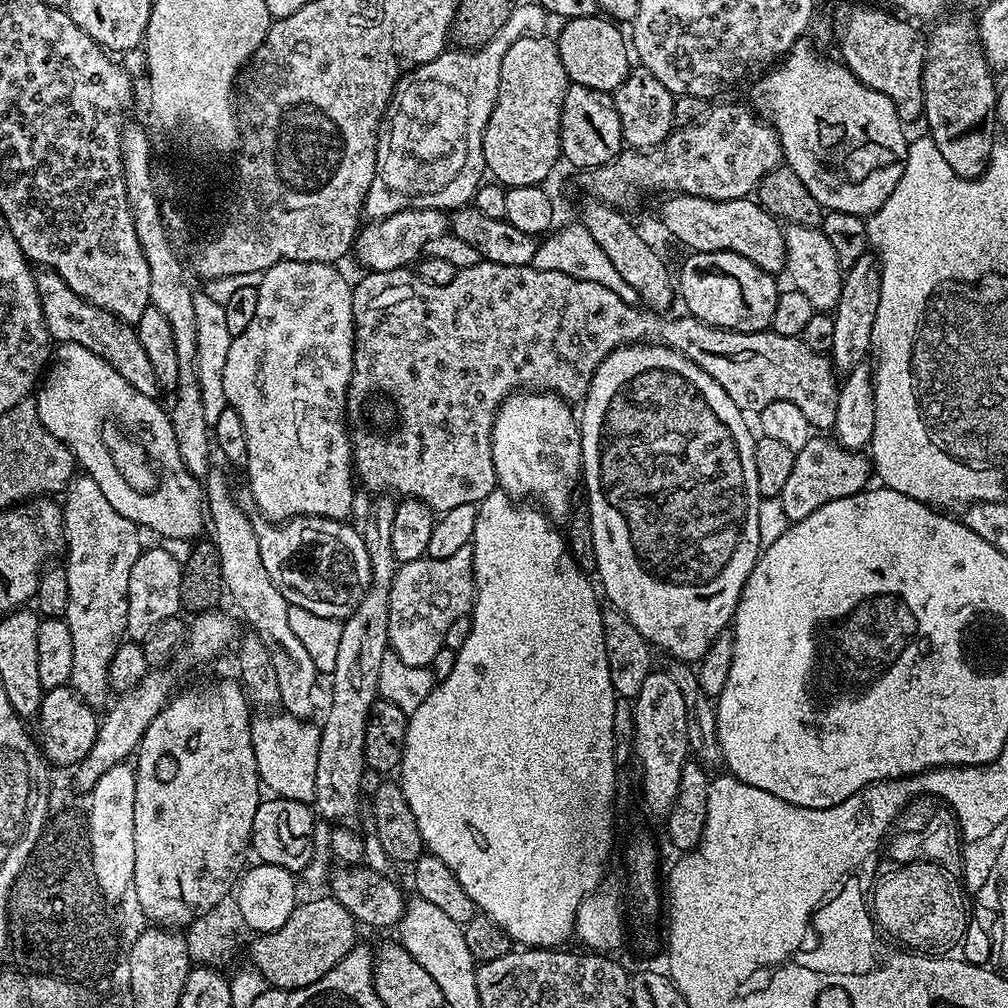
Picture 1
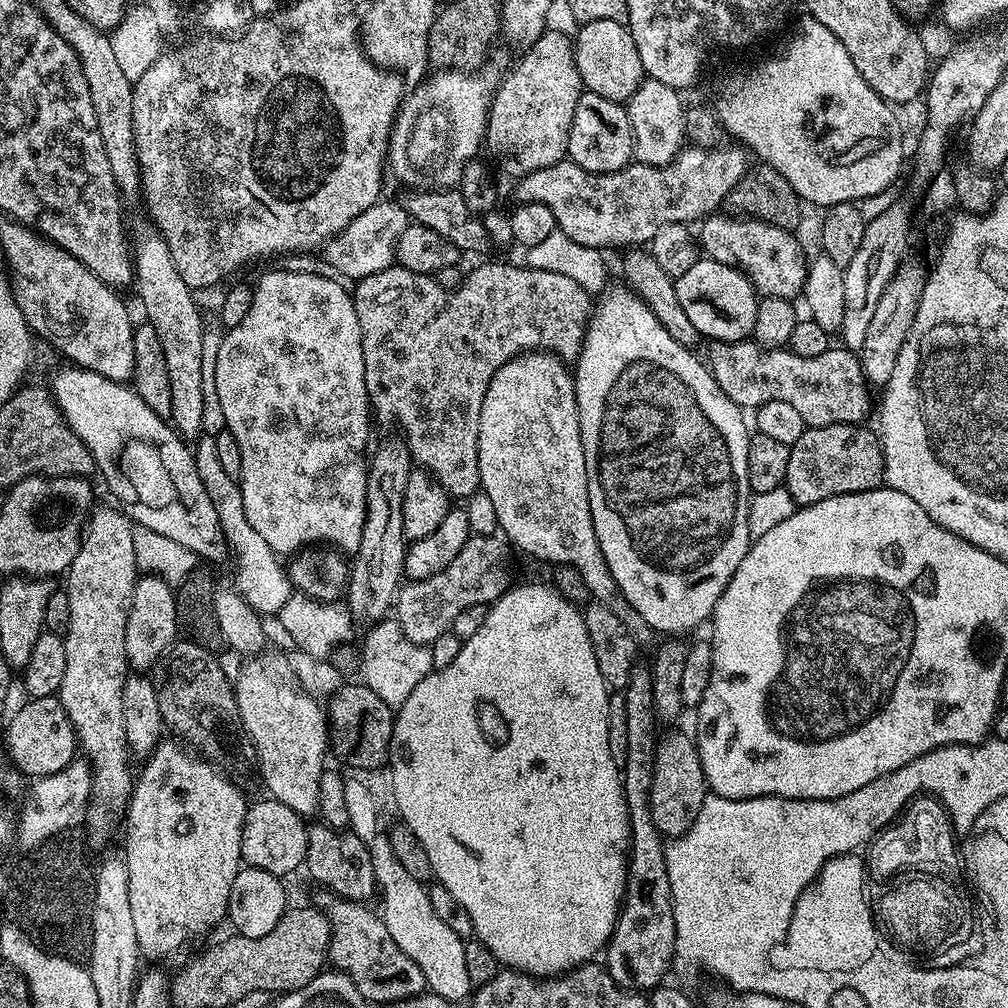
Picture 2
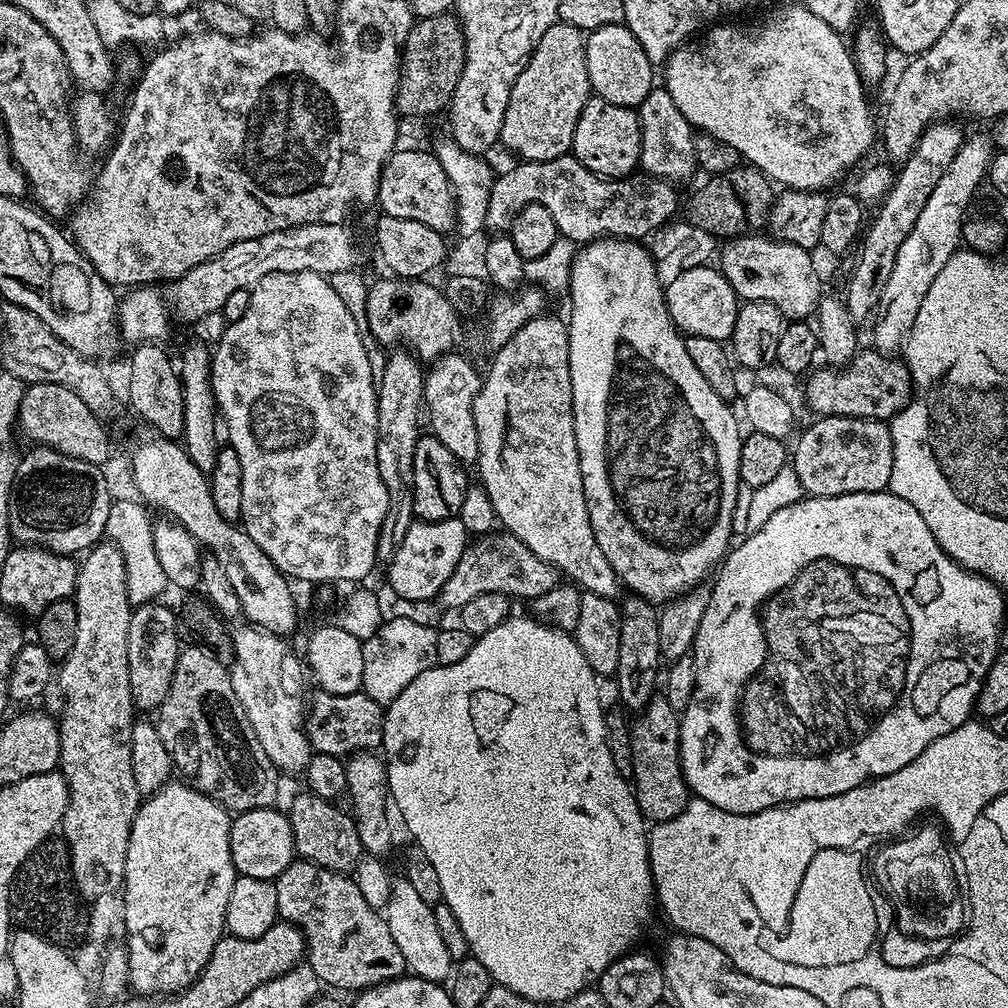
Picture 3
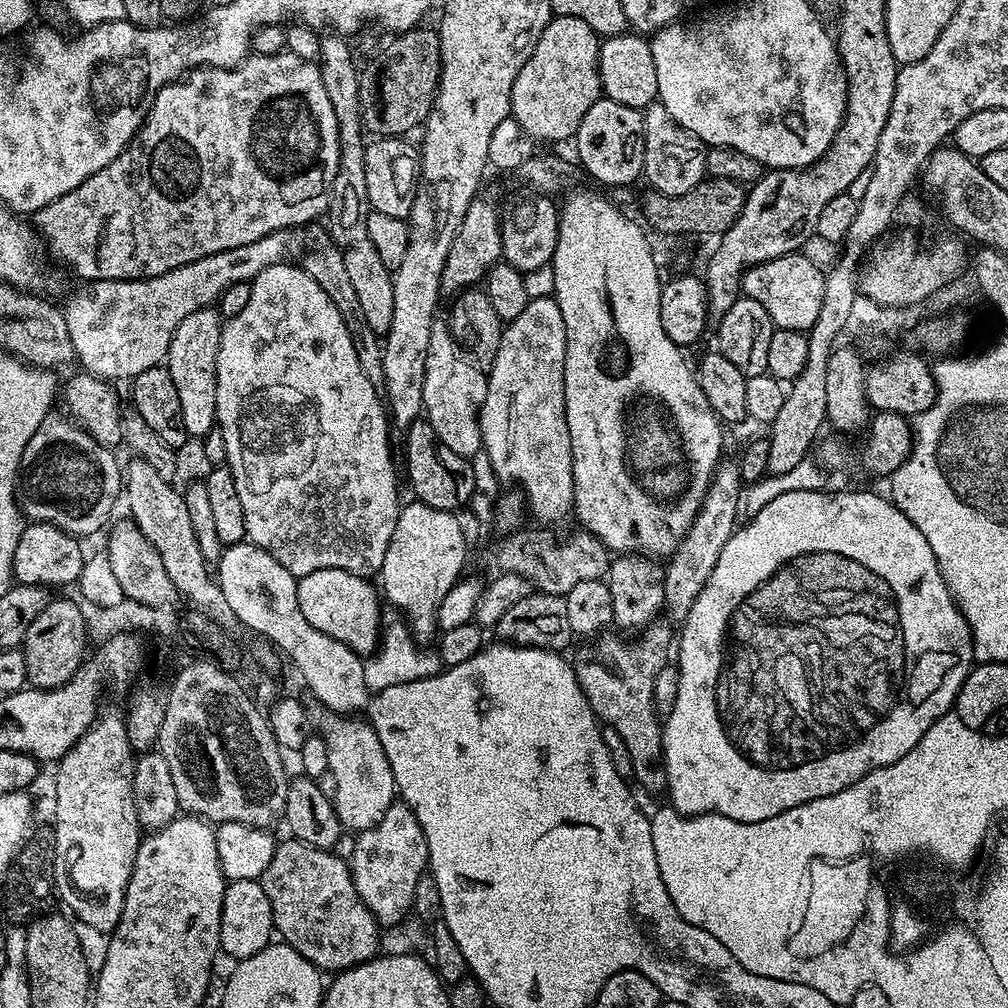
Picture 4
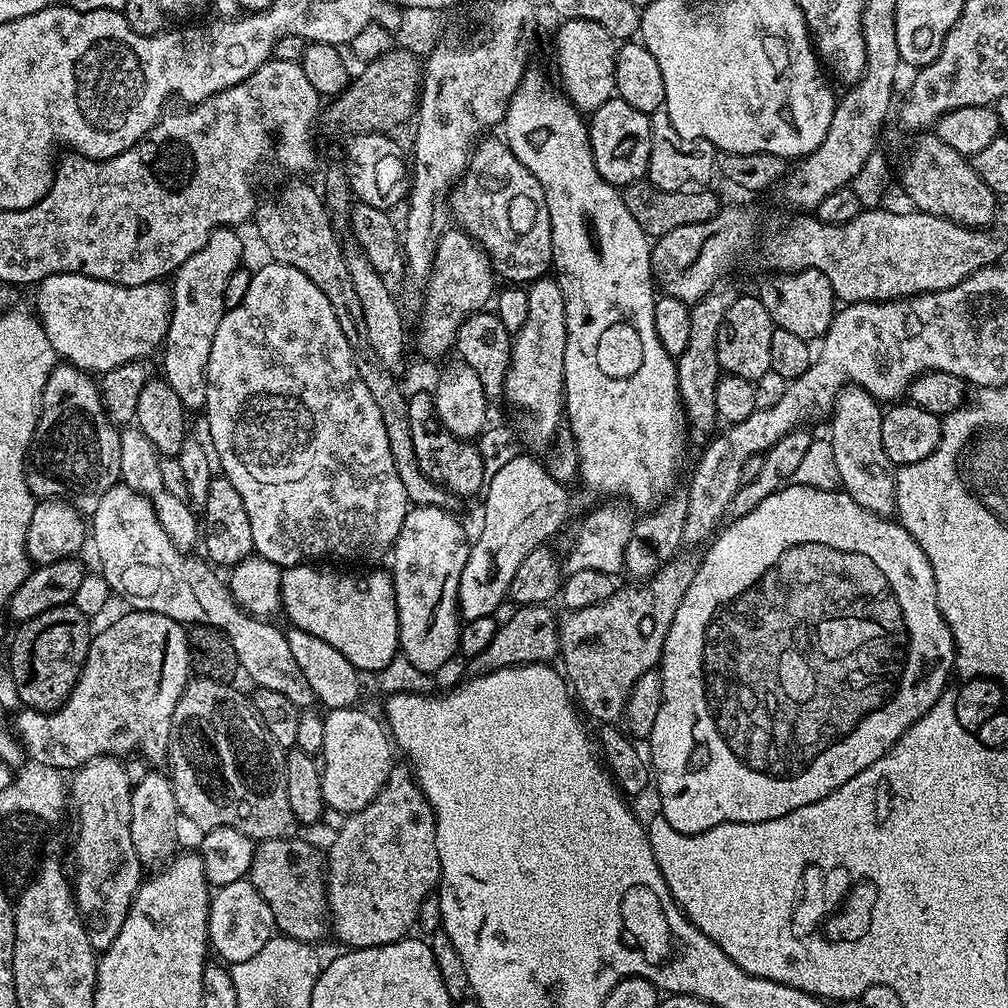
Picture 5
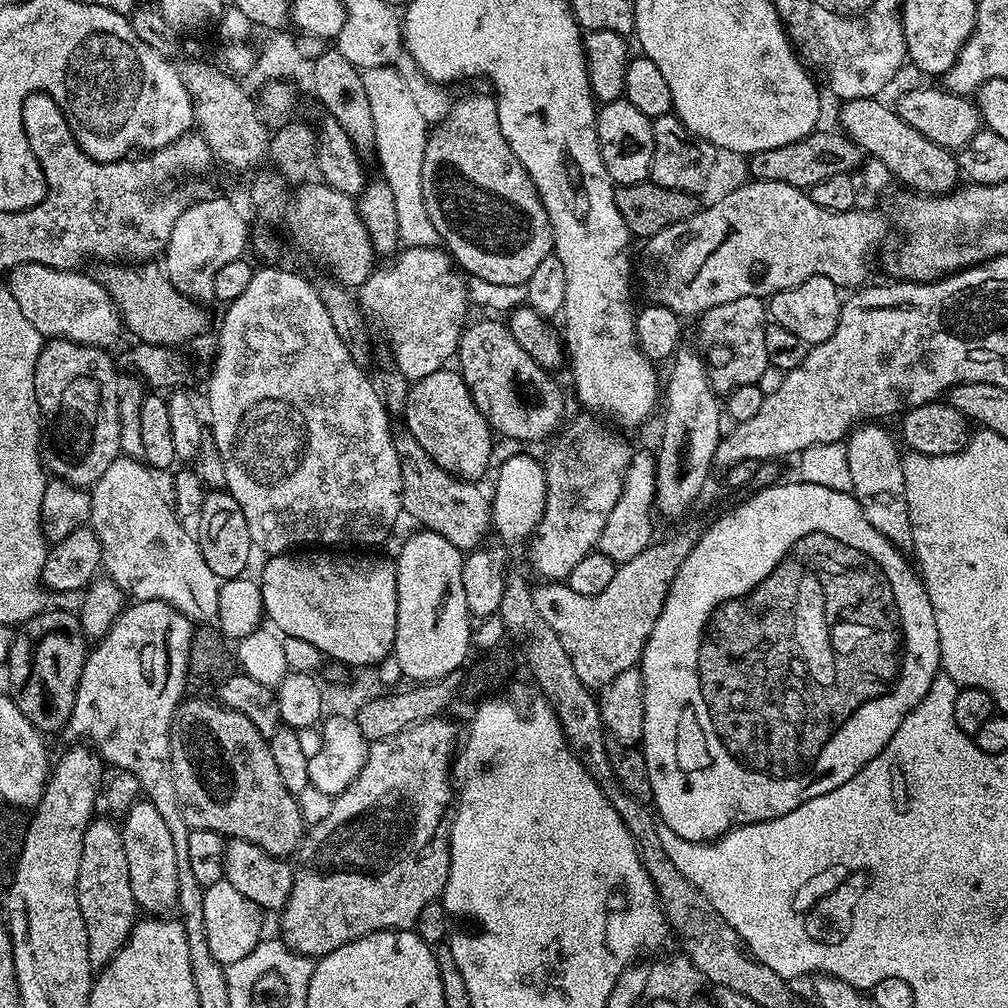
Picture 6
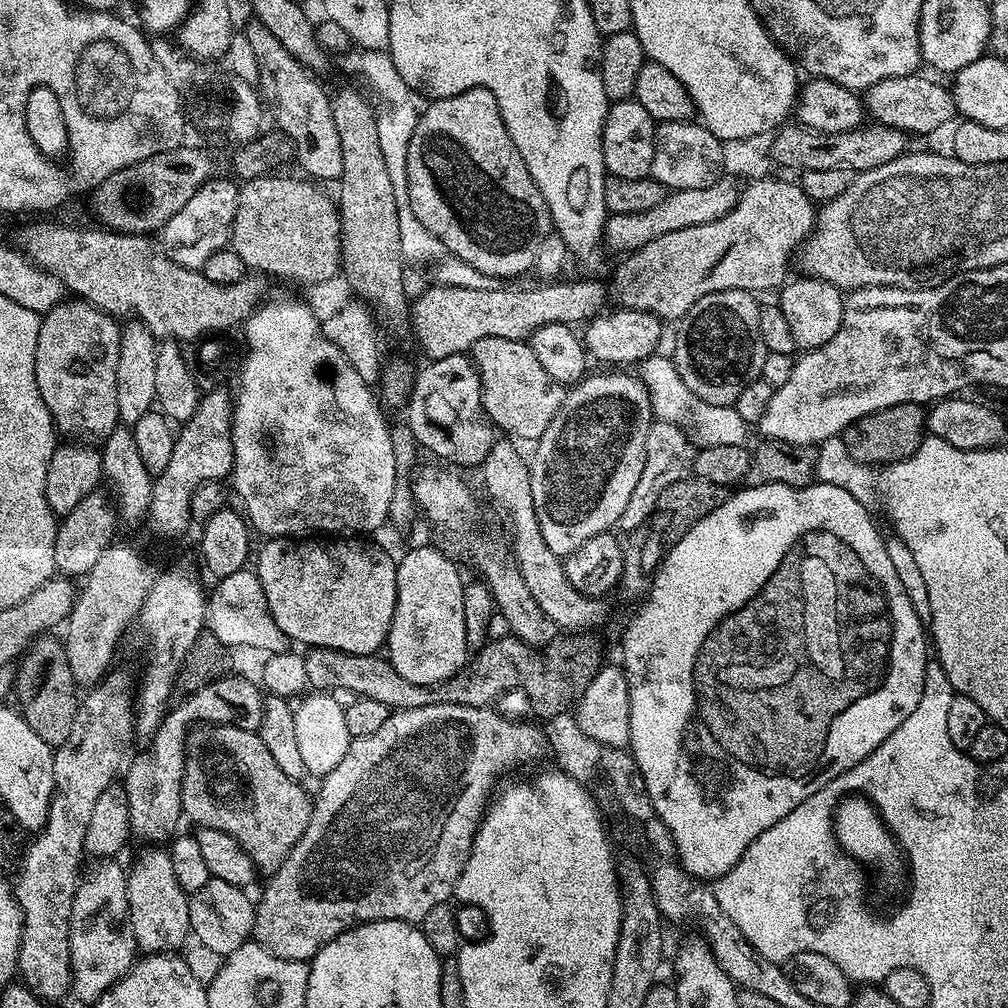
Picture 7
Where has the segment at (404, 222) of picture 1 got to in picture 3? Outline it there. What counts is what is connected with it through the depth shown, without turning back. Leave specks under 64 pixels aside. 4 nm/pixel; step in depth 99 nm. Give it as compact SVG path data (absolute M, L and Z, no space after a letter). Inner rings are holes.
M343 223L303 224L297 228L274 230L274 234L262 234L262 238L257 240L234 242L234 246L222 250L220 256L215 256L194 266L194 270L190 270L175 281L171 285L172 304L182 319L204 320L207 316L214 315L215 312L217 315L223 309L226 298L230 298L230 294L234 294L234 290L250 290L259 280L266 278L266 274L316 272L319 276L332 278L335 277L335 272L348 272L356 264L356 240L352 237L351 230L344 227Z

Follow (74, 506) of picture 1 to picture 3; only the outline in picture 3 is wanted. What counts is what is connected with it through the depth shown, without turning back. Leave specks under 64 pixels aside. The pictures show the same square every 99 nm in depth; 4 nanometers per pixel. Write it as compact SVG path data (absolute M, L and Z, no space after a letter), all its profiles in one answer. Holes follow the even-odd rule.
M101 542L79 561L76 573L76 633L74 646L58 668L58 684L64 695L64 713L59 713L60 763L58 771L68 784L69 800L62 821L62 838L68 843L70 880L81 897L94 899L100 894L121 891L126 870L126 850L132 823L142 797L130 766L130 734L134 723L134 705L127 668L127 634L133 604L128 599L125 553L112 542Z

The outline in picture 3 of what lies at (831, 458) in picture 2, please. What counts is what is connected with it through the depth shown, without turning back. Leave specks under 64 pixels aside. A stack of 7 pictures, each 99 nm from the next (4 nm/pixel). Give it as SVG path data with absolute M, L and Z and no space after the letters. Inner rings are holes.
M820 416L801 434L797 435L796 448L790 452L790 466L798 474L798 480L802 482L805 493L808 496L841 496L842 494L858 494L859 492L883 492L890 485L890 474L894 470L894 442L892 441L892 429L883 420L867 420L861 416Z

